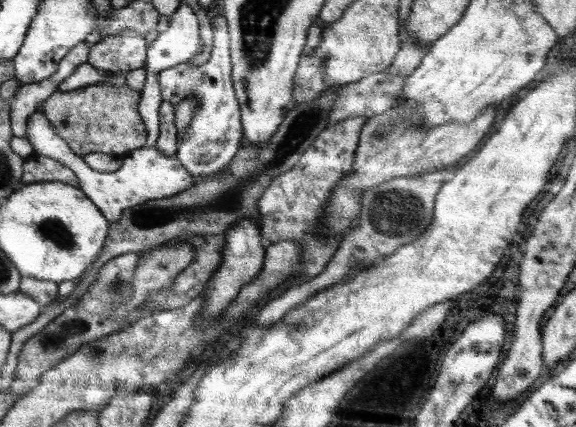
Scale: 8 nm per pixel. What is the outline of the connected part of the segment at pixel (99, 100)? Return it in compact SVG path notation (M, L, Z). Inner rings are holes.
M109 83L86 86L75 91L58 91L45 101L42 113L49 119L57 135L63 138L78 156L99 152L122 157L141 148L147 140L146 126L138 113L141 94L139 91L129 89L127 84L116 87Z

